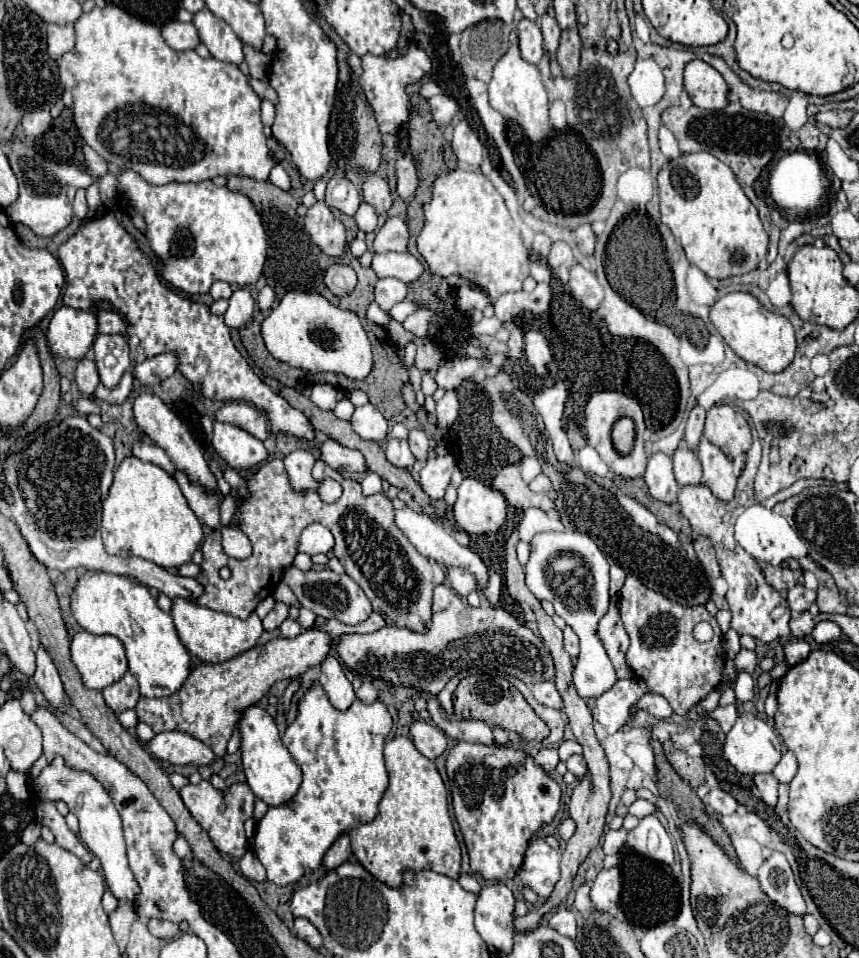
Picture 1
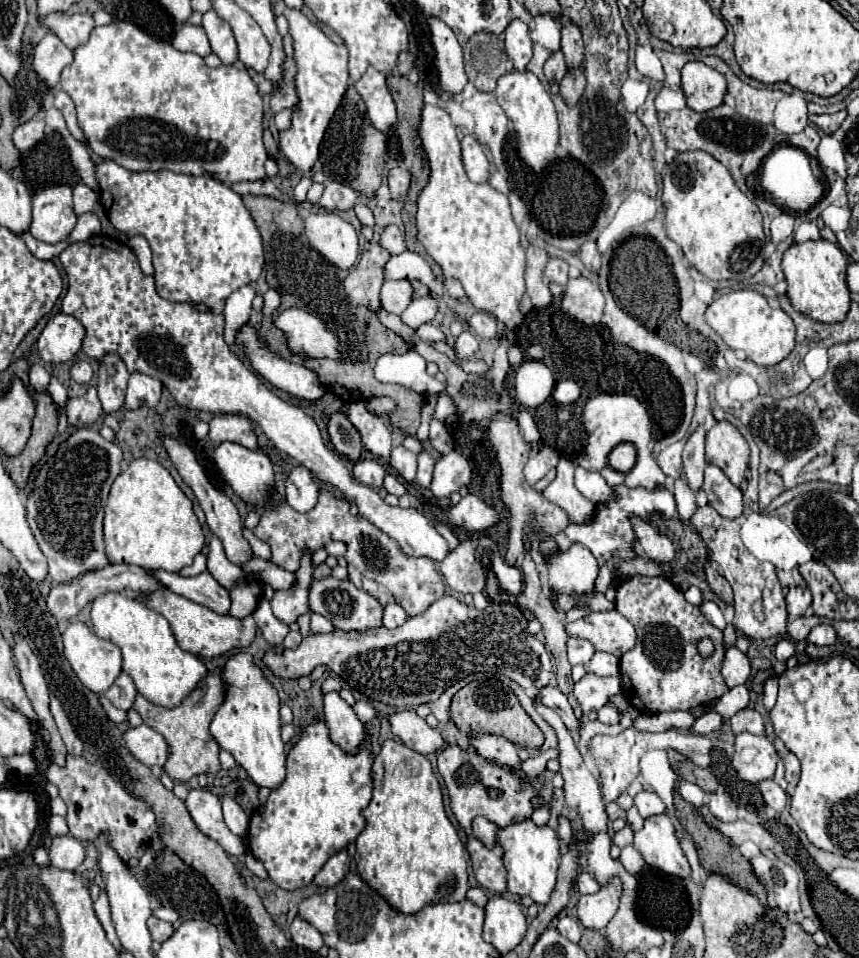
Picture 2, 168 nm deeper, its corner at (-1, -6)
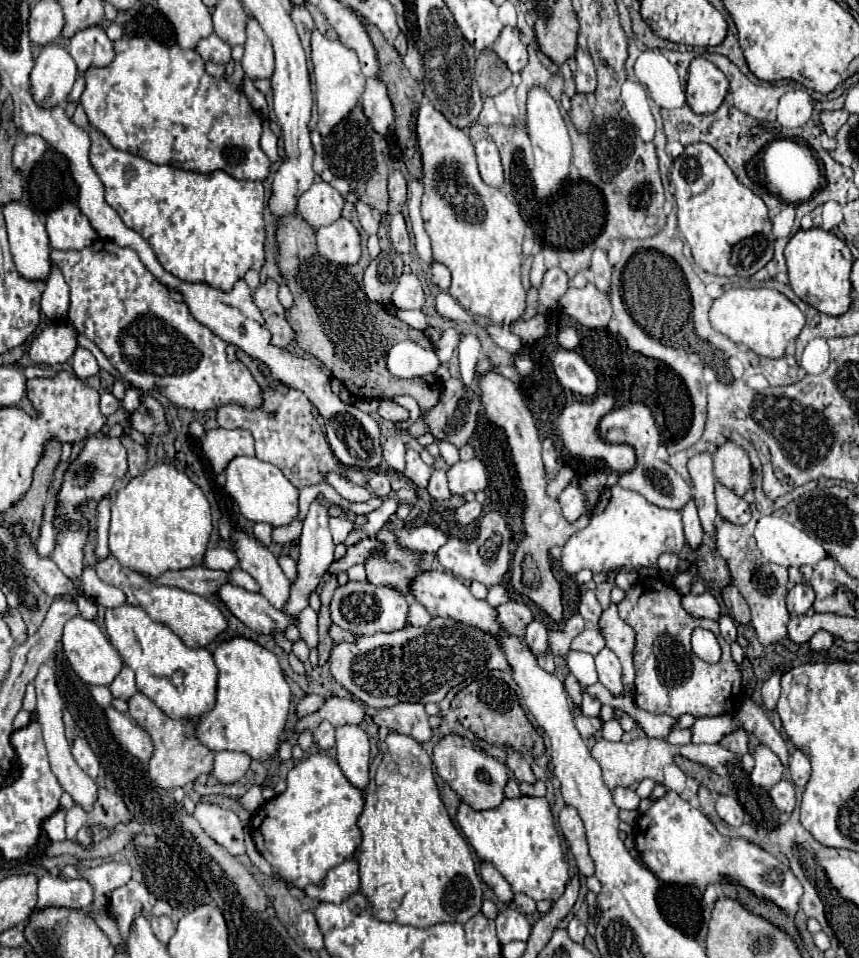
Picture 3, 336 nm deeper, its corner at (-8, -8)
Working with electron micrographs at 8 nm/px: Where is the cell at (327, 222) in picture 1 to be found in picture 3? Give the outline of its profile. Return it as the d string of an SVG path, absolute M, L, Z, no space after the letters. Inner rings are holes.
M338 218L330 226L318 228L316 238L318 238L318 252L328 262L334 262L340 266L352 266L358 262L360 234L350 220Z

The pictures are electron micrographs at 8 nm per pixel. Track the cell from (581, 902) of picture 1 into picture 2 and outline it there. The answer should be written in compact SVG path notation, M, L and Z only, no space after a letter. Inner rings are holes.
M583 870L583 872L579 874L579 878L577 878L577 888L579 888L579 894L595 894L595 892L599 890L599 884L597 884L597 880L593 878L591 872Z

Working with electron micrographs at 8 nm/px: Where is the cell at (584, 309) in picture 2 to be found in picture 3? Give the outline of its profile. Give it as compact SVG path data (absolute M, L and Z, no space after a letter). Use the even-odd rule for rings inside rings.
M588 284L586 288L568 288L568 292L560 298L560 308L586 328L604 330L612 318L608 296L594 284Z

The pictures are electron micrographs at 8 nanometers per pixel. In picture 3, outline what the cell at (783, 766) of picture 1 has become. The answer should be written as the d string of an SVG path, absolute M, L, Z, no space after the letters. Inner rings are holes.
M794 750L794 754L790 756L790 774L792 774L794 784L800 790L804 790L804 786L806 786L806 782L810 778L810 772L812 772L812 768L810 768L808 756L804 752L800 752L800 750Z

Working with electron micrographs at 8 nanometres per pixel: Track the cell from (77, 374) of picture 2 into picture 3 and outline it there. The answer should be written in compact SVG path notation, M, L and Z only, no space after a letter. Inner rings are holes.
M80 346L76 348L76 352L72 356L72 366L74 366L76 376L82 378L82 380L98 374L98 370L100 370L94 354L90 350L86 350L86 348L80 348Z

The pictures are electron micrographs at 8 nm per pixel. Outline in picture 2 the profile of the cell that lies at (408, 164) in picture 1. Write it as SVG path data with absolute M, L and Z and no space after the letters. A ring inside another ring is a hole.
M397 166L389 170L389 190L391 190L393 200L405 200L409 182L411 182L411 174L407 168Z

